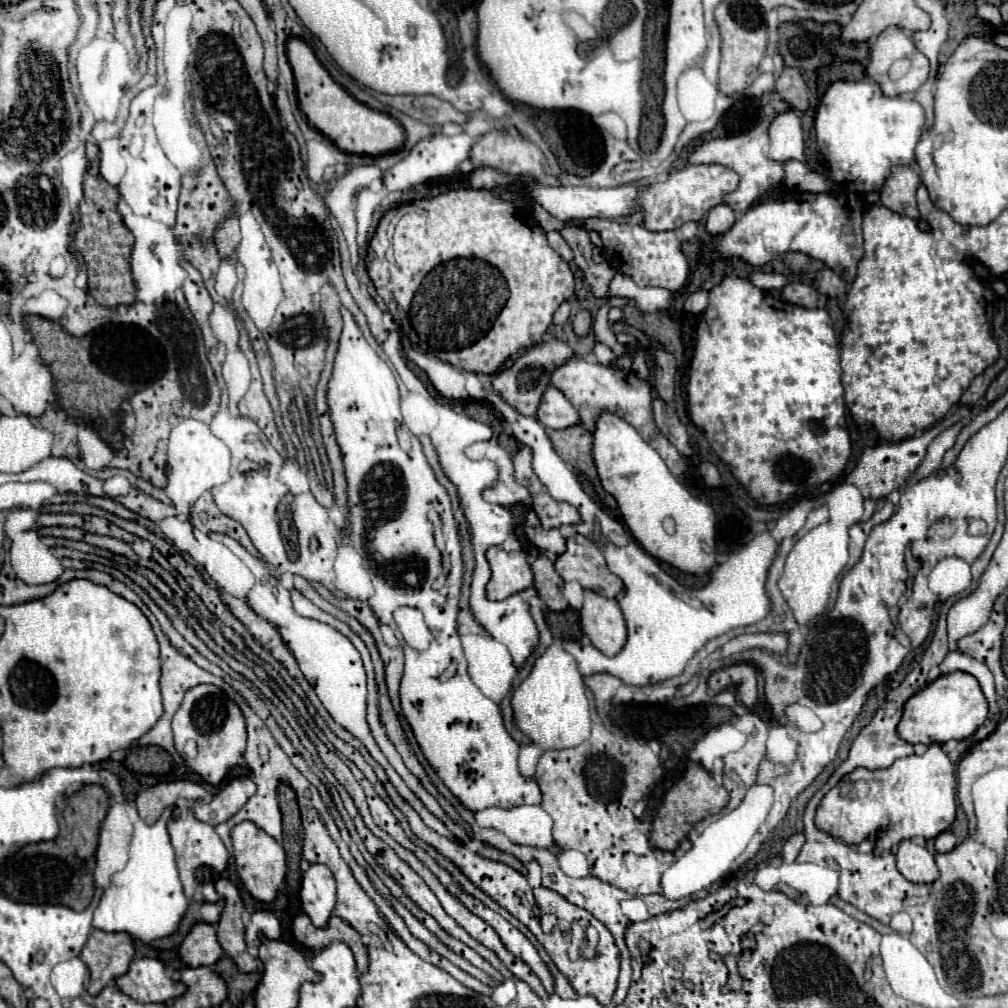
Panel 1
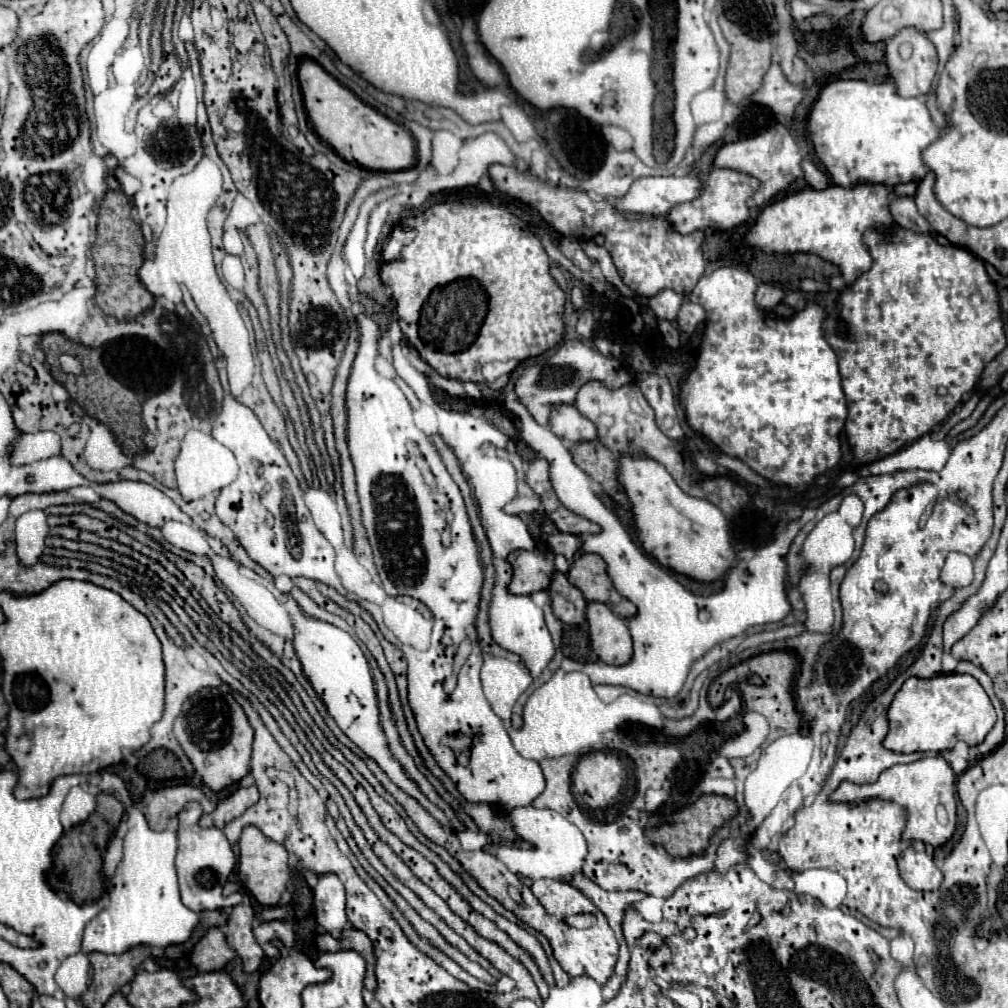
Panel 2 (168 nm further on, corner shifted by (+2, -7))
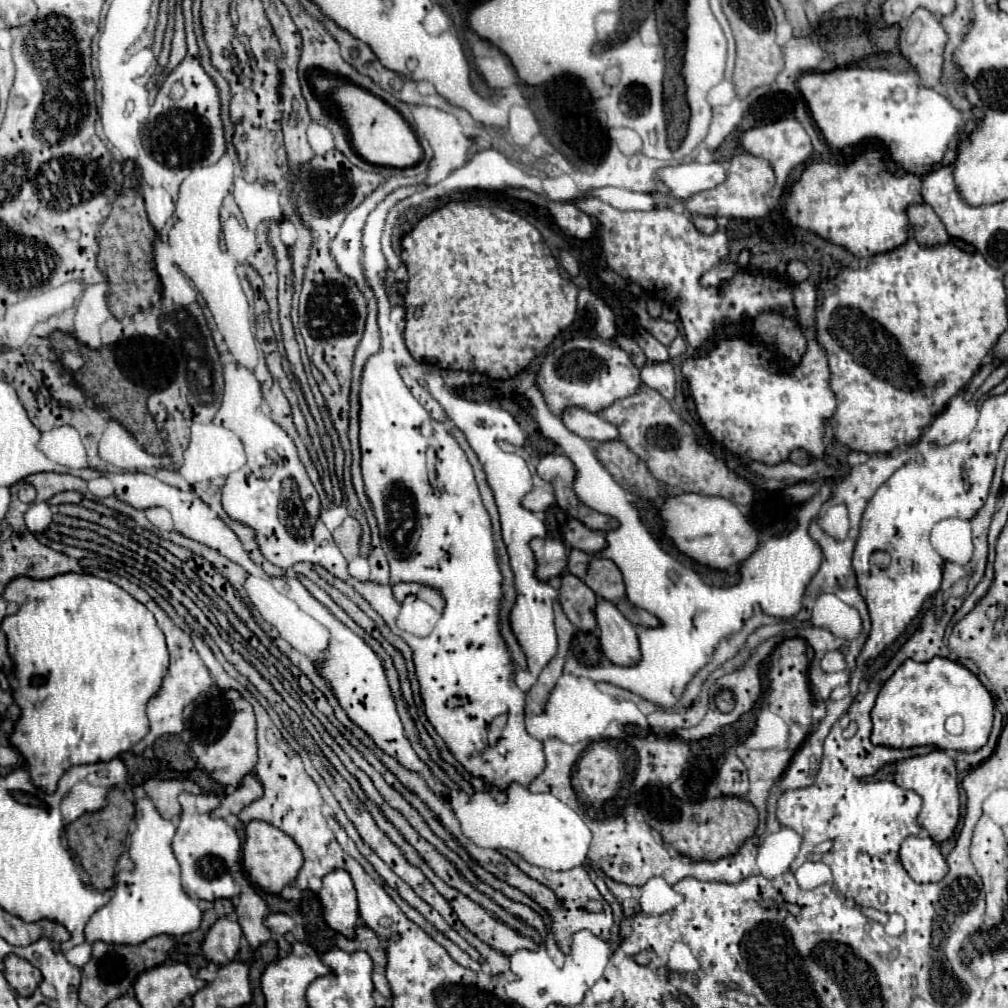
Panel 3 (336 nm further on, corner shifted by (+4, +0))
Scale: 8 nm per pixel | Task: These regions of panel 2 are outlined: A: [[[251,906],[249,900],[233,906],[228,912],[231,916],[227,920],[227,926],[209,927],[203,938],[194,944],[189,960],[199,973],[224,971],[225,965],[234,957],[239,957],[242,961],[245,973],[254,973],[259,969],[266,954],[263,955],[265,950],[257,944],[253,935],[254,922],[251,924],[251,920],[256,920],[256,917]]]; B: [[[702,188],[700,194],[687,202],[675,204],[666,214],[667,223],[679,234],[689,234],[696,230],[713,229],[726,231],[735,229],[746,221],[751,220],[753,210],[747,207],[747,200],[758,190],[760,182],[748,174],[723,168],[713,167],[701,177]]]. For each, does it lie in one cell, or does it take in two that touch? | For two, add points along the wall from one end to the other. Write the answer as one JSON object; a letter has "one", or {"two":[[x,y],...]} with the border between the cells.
{"A":{"two":[[222,927],[226,943],[236,956]]},"B":"one"}

